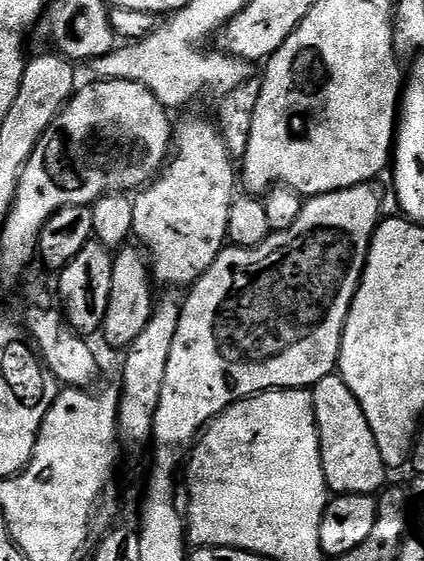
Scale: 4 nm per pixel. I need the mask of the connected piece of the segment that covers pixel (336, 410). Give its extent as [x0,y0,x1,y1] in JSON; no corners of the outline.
[310,374,390,496]

